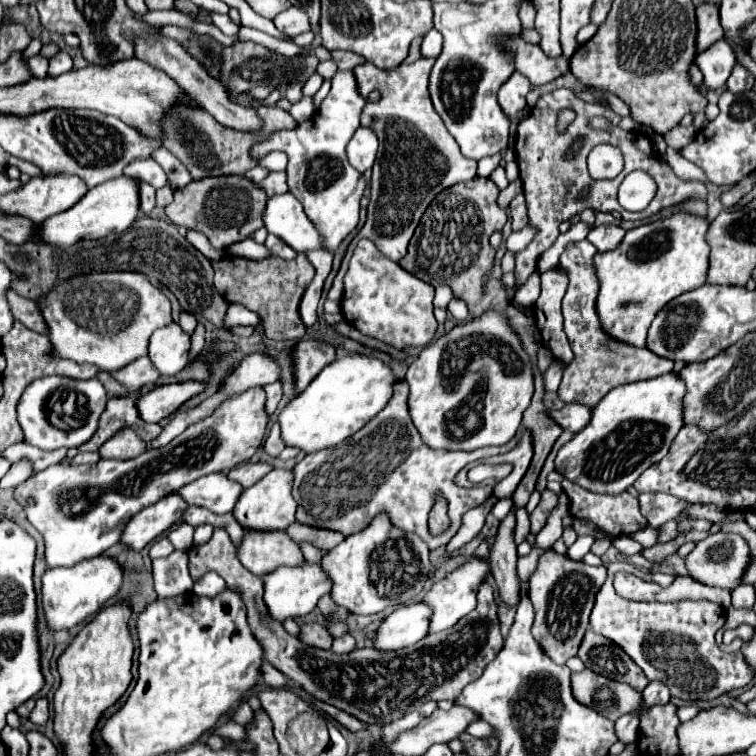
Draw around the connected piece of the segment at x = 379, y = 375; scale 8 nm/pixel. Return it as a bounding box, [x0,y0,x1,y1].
[280,355,400,453]

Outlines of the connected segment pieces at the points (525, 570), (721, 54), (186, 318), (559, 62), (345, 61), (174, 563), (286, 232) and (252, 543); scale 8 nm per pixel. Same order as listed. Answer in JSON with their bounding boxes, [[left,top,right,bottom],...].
[[517,533,544,583],[696,39,736,89],[178,311,196,333],[508,39,568,85],[332,51,366,69],[152,551,192,597],[264,193,324,253],[238,529,304,577]]

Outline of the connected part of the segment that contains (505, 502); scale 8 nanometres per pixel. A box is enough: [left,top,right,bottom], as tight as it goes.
[492,497,514,519]

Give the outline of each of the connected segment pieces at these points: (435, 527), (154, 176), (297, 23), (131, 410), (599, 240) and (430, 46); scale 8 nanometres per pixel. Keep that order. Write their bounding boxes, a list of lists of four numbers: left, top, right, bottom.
[[429,494,449,535],[124,161,176,191],[274,7,310,39],[62,397,162,463],[588,225,624,251],[422,29,442,57]]

